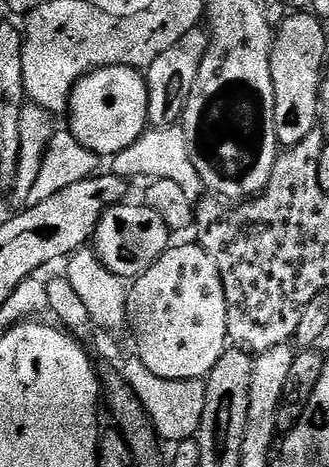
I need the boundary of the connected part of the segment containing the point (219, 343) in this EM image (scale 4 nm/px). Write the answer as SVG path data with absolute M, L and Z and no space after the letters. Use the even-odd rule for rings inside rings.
M198 242L183 243L172 245L167 248L162 257L152 265L145 274L138 276L130 284L129 290L125 296L125 319L131 322L131 327L136 331L135 343L139 346L139 355L143 358L143 363L148 368L150 374L155 375L159 379L201 379L206 380L211 374L211 370L217 365L217 361L221 361L221 357L229 350L229 338L227 333L227 301L226 287L222 283L222 271L218 268L217 261L214 256L210 255L205 248L201 247Z

